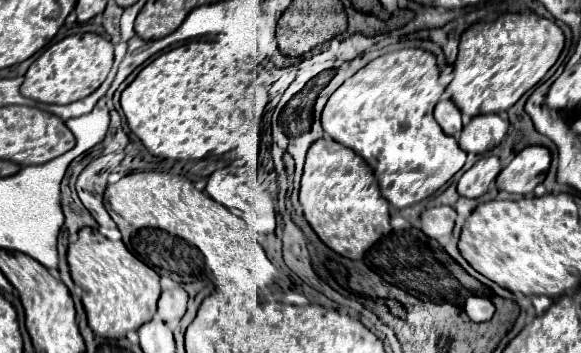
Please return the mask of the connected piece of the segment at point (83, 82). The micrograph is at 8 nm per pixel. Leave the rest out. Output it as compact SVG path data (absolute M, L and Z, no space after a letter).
M74 34L52 44L28 68L22 94L44 104L70 104L90 96L108 76L114 62L112 42L100 34Z

